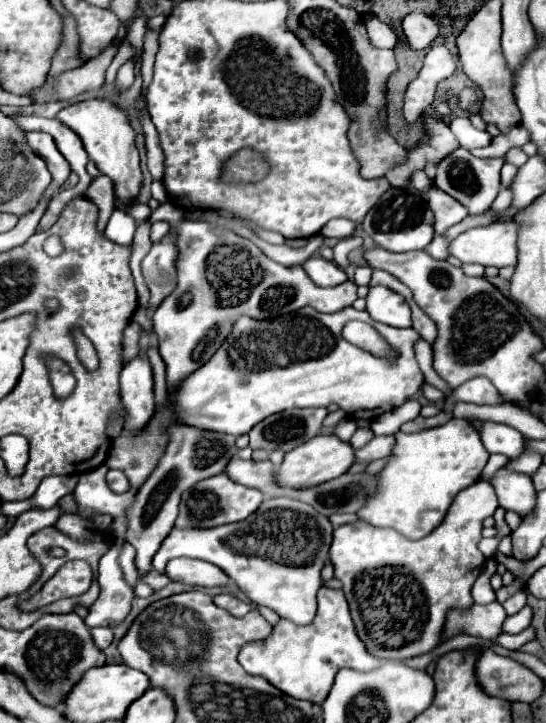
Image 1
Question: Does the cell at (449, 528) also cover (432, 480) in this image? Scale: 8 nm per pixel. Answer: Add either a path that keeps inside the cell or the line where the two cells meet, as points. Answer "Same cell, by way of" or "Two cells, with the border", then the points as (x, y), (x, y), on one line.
Two cells, with the border (391, 528), (408, 539), (429, 536), (445, 519), (455, 496), (461, 490), (468, 488), (471, 484), (478, 482), (482, 478)

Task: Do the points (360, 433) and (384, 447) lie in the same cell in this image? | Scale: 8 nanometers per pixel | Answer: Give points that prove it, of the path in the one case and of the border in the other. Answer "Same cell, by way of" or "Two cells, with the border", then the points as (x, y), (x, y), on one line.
Two cells, with the border (355, 450), (363, 448), (365, 444), (368, 444), (375, 437), (375, 435)

